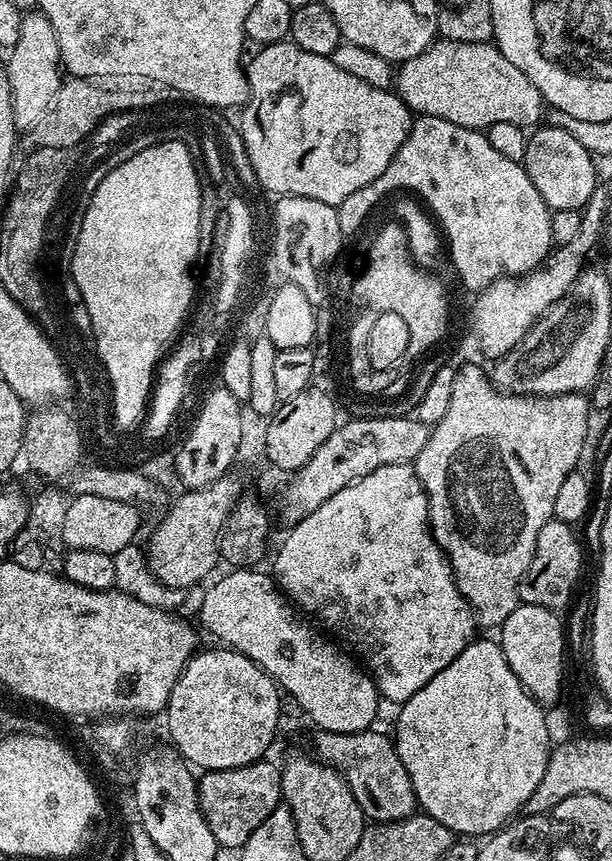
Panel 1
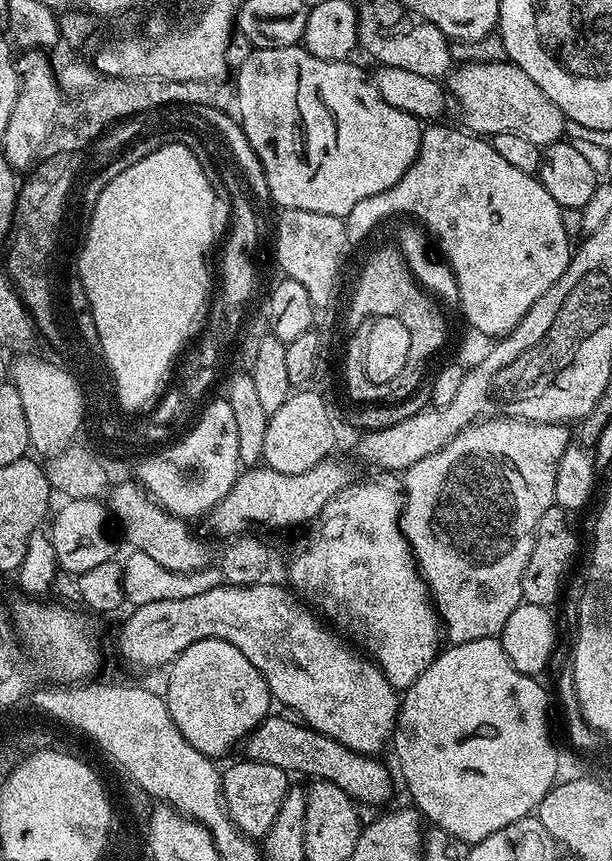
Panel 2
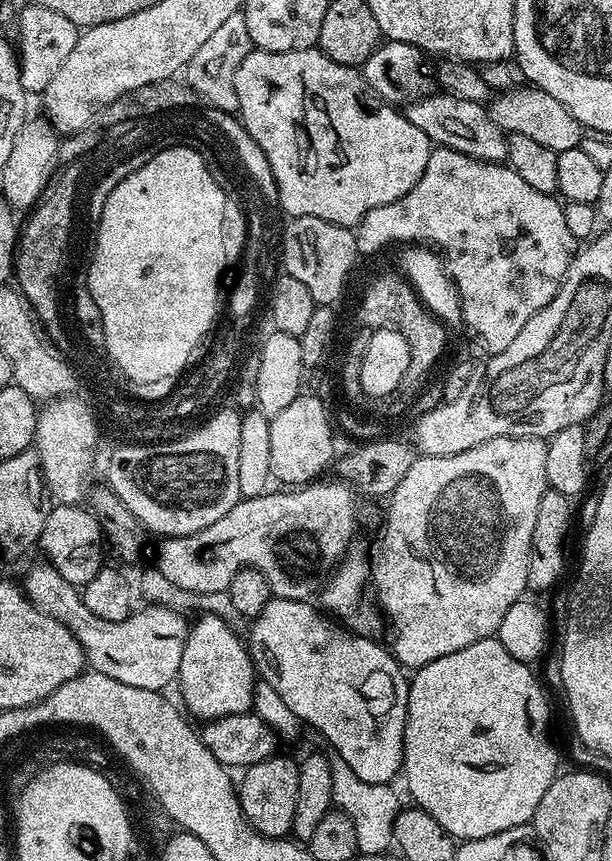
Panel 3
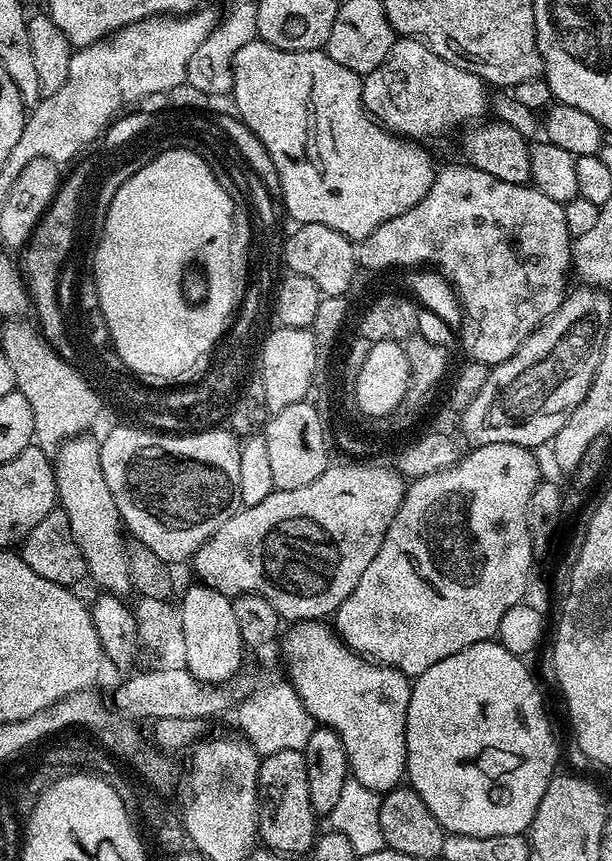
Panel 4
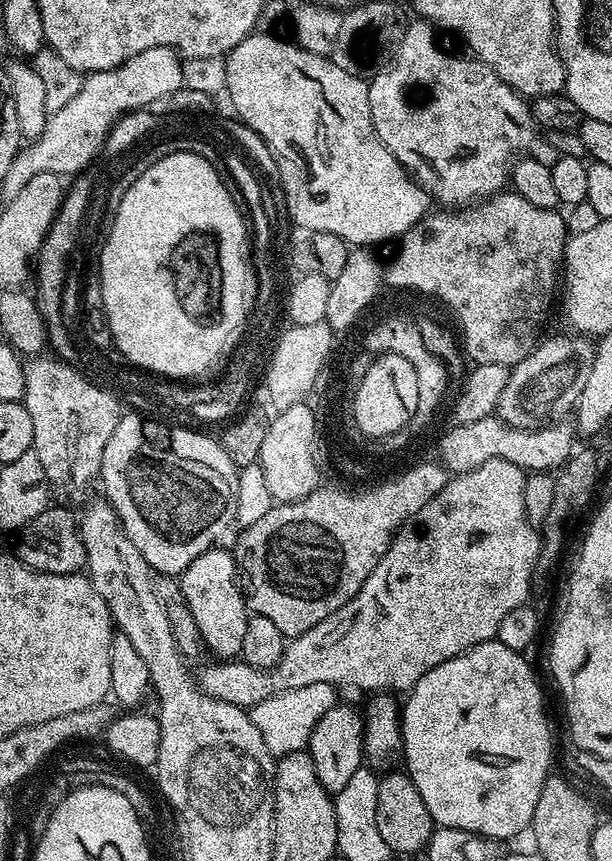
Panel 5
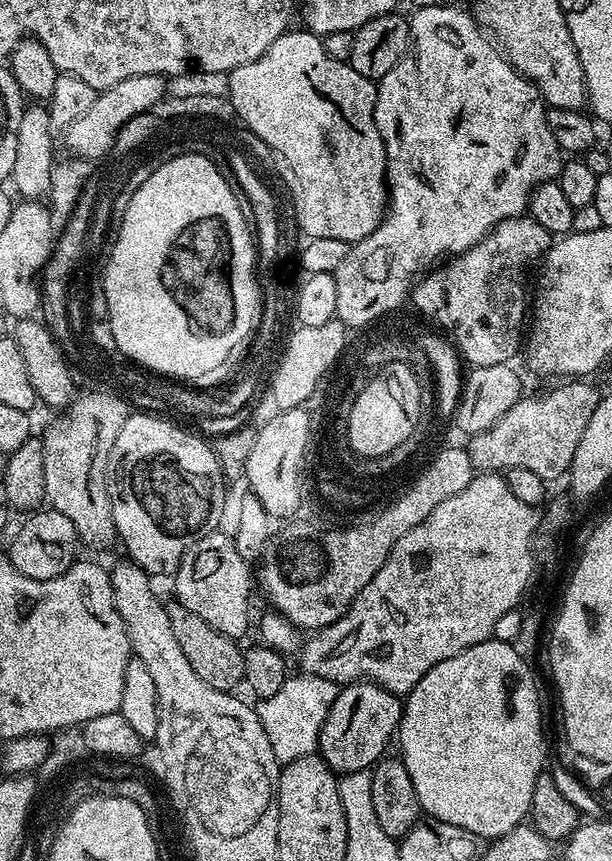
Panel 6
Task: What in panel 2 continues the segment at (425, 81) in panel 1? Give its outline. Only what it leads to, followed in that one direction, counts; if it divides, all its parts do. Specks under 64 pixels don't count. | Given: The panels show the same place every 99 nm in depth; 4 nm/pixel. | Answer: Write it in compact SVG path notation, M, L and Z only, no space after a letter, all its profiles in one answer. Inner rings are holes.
M484 61L481 64L461 63L447 77L446 88L451 99L460 103L460 116L467 131L481 137L509 132L519 134L530 142L547 146L557 143L565 135L566 117L546 94L538 82L517 64L505 61Z

